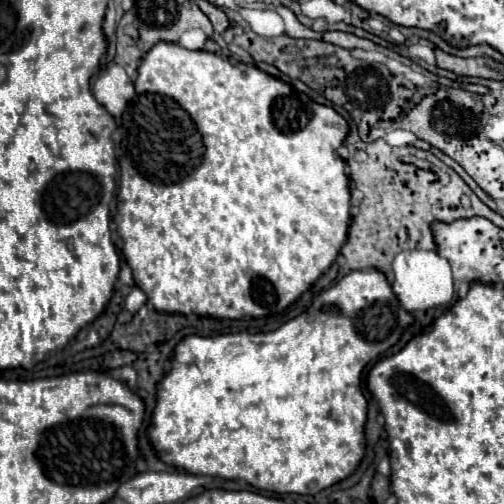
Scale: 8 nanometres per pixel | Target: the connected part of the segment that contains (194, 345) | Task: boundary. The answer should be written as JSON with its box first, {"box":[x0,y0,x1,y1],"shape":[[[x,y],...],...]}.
{"box":[149,270,415,494],"shape":[[[367,270],[367,272],[351,272],[345,278],[341,278],[335,286],[329,290],[321,292],[311,308],[303,312],[301,316],[285,322],[281,328],[265,334],[223,334],[223,336],[213,336],[213,338],[201,338],[201,336],[187,336],[177,348],[173,356],[173,368],[171,372],[159,382],[157,386],[157,406],[153,410],[151,426],[149,426],[149,438],[153,446],[159,452],[159,458],[167,464],[175,464],[177,468],[191,472],[191,474],[205,474],[205,476],[221,476],[227,480],[245,480],[247,484],[259,488],[259,490],[269,490],[269,492],[279,492],[279,494],[317,494],[347,476],[351,476],[359,462],[365,456],[365,420],[367,420],[367,400],[361,392],[361,374],[369,362],[379,358],[385,350],[395,346],[405,328],[415,322],[413,314],[409,314],[405,308],[401,308],[397,296],[393,296],[393,288],[387,282],[383,272],[377,270]]]}

